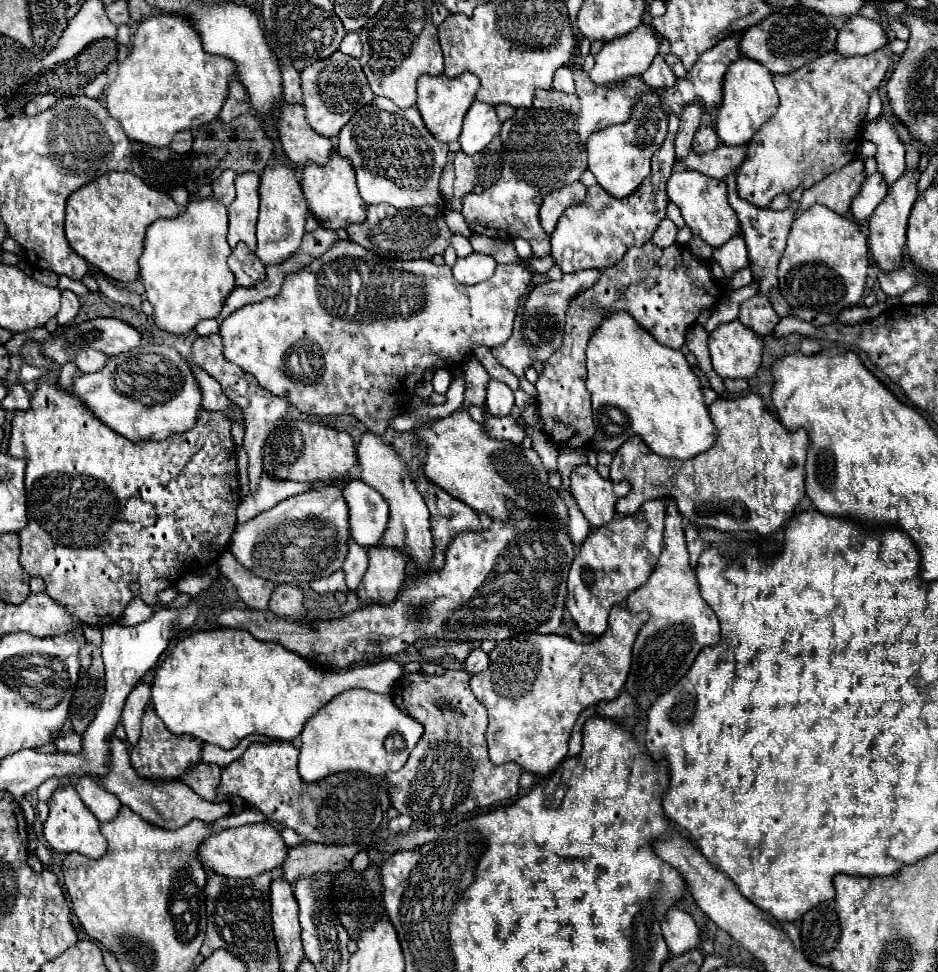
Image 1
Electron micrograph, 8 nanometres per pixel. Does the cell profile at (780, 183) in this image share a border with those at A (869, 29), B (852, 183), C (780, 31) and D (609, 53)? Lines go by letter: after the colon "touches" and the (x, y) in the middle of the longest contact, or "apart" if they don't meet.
A: touches (859, 54)
B: touches (830, 173)
C: touches (804, 65)
D: apart

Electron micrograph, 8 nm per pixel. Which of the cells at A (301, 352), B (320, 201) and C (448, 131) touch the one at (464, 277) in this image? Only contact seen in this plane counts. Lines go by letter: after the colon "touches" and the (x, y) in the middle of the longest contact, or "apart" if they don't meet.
A: touches (474, 283)
B: apart
C: apart

